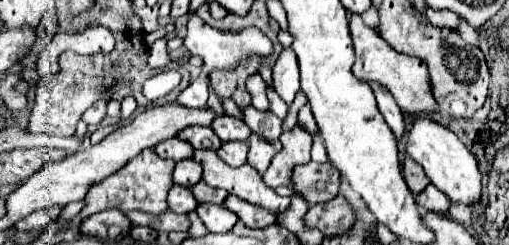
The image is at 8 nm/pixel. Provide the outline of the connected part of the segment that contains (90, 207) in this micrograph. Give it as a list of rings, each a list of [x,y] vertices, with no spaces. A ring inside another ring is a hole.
[[[145,148],[141,154],[137,154],[133,160],[129,160],[123,168],[119,168],[115,174],[107,176],[99,184],[93,184],[85,196],[85,206],[83,210],[71,220],[69,228],[77,228],[79,222],[95,212],[103,212],[107,208],[117,208],[121,212],[127,210],[141,210],[149,214],[161,214],[167,210],[167,192],[173,186],[171,172],[173,172],[175,162],[159,158],[153,148]]]

